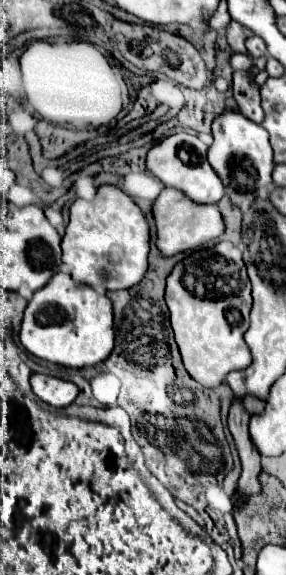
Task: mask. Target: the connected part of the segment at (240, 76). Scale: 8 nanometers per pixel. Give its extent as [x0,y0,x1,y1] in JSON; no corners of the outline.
[232,72,264,122]

